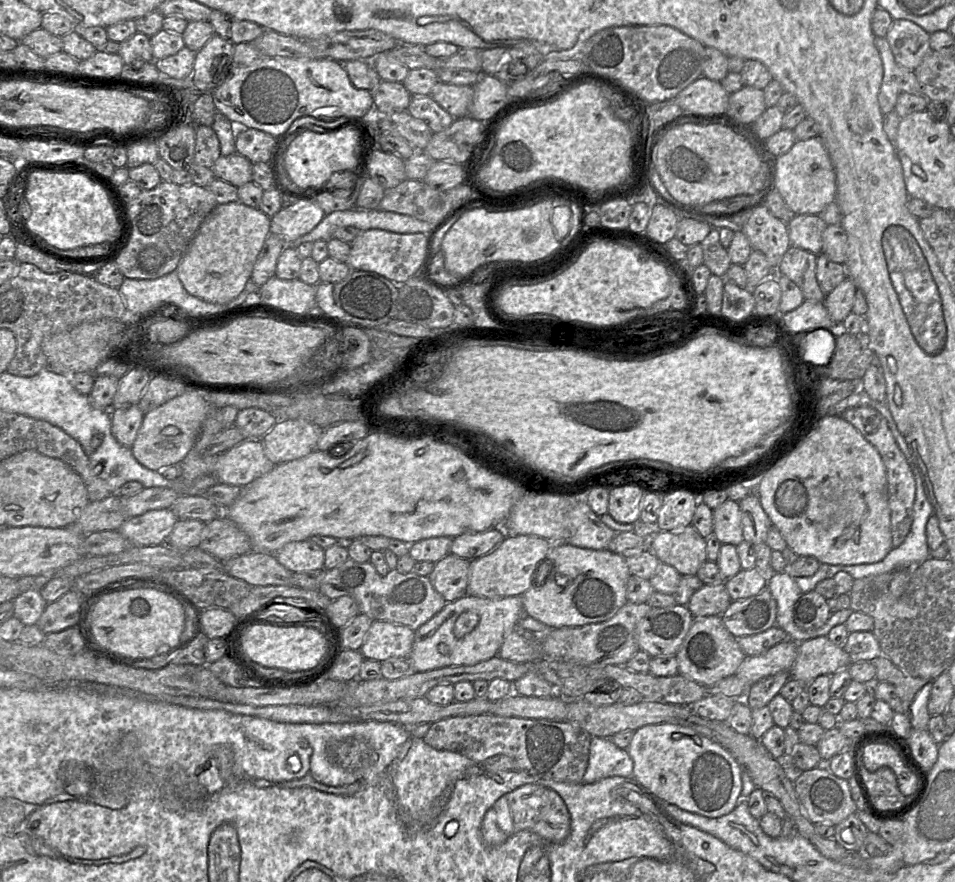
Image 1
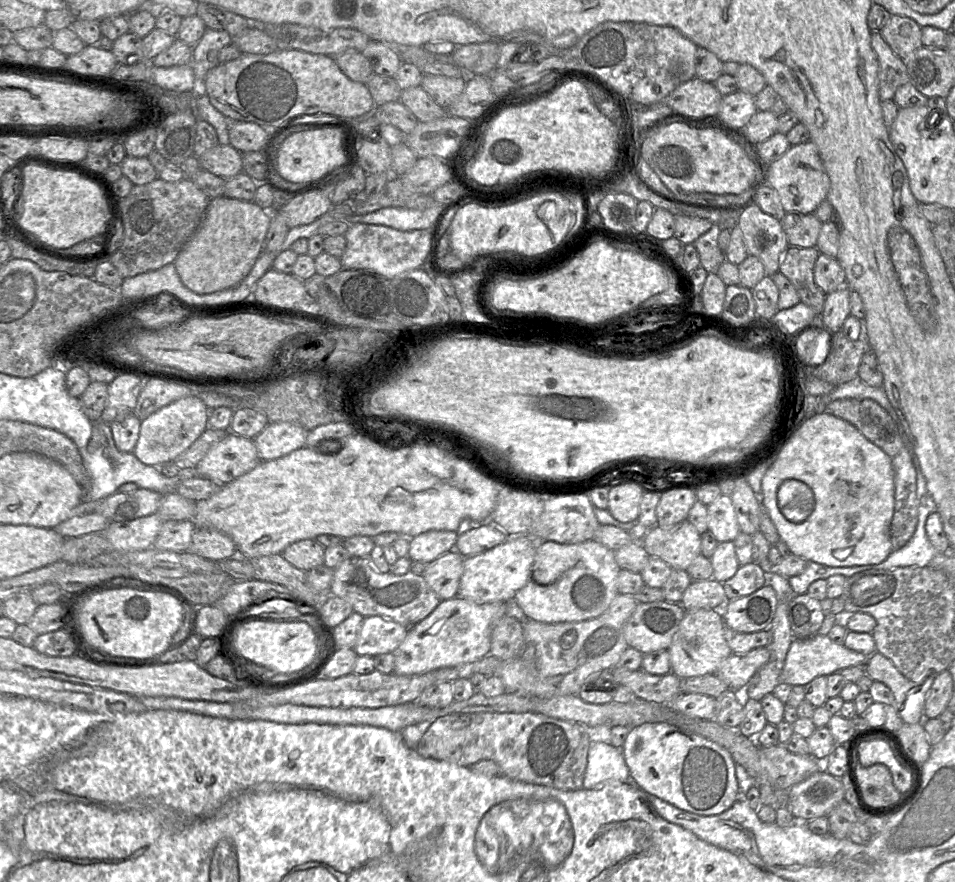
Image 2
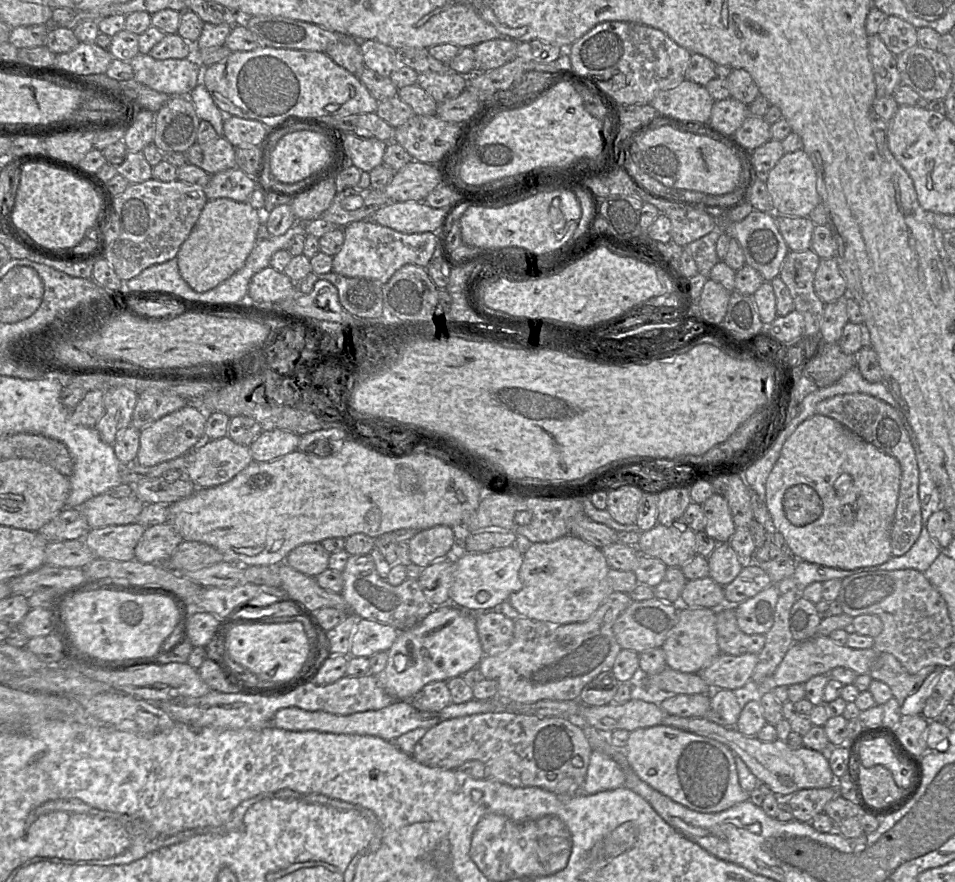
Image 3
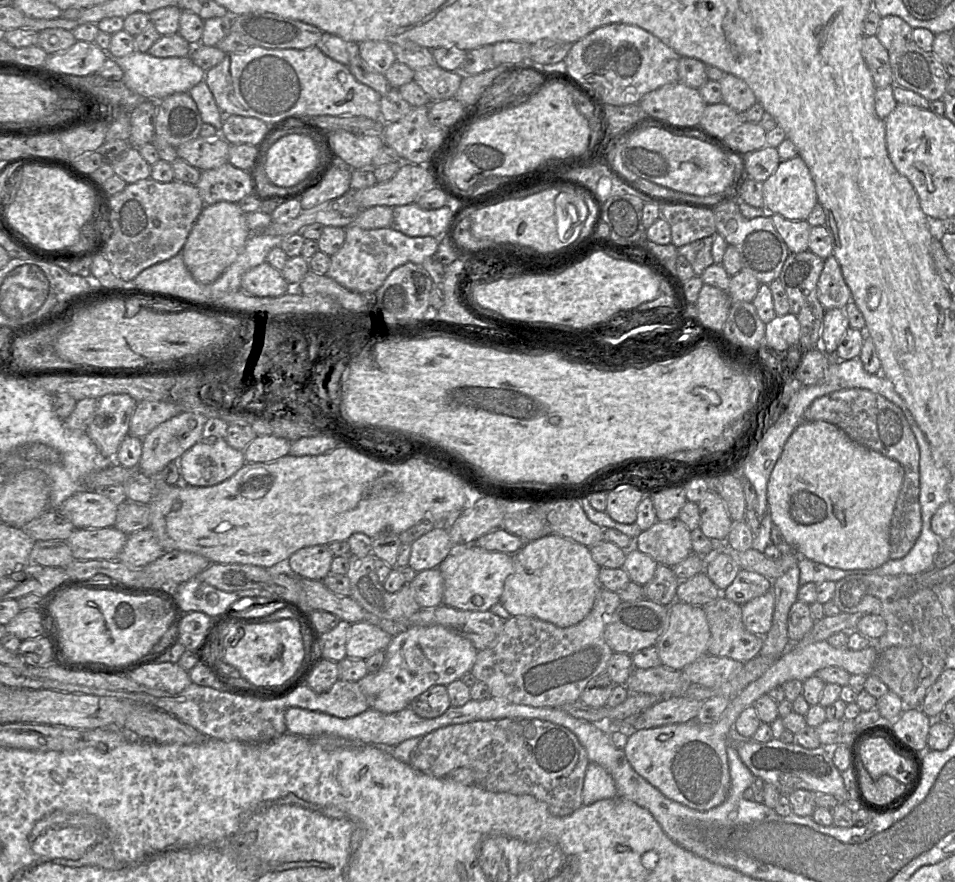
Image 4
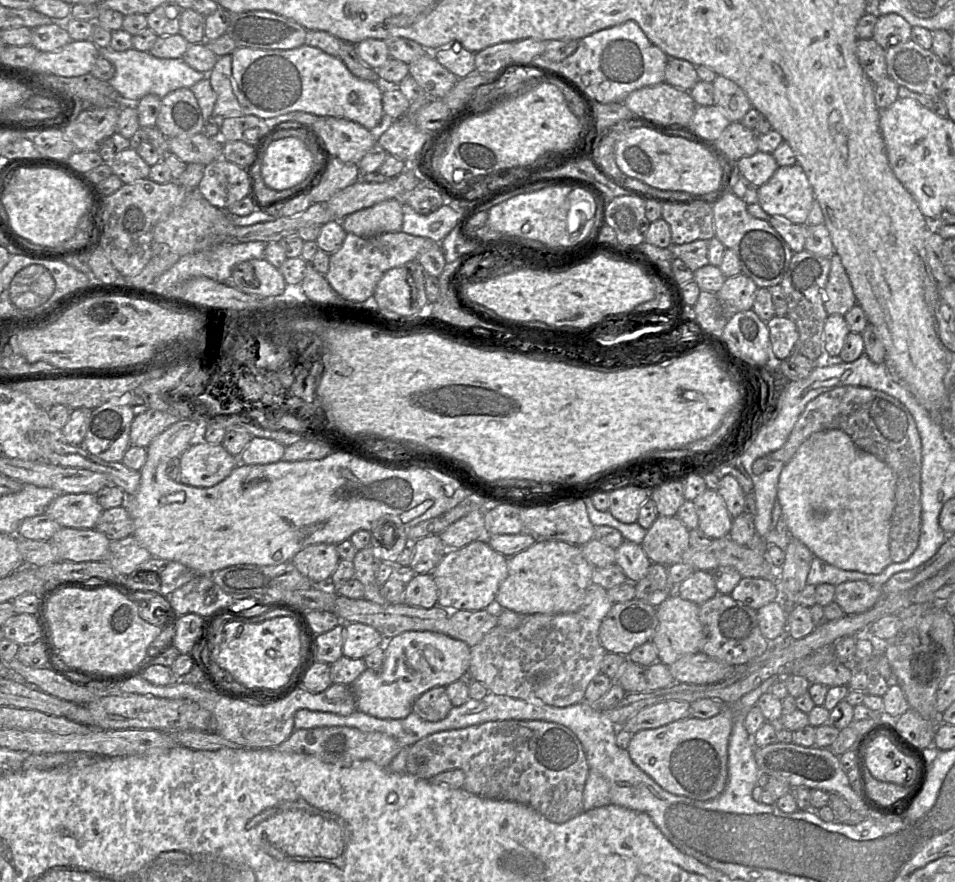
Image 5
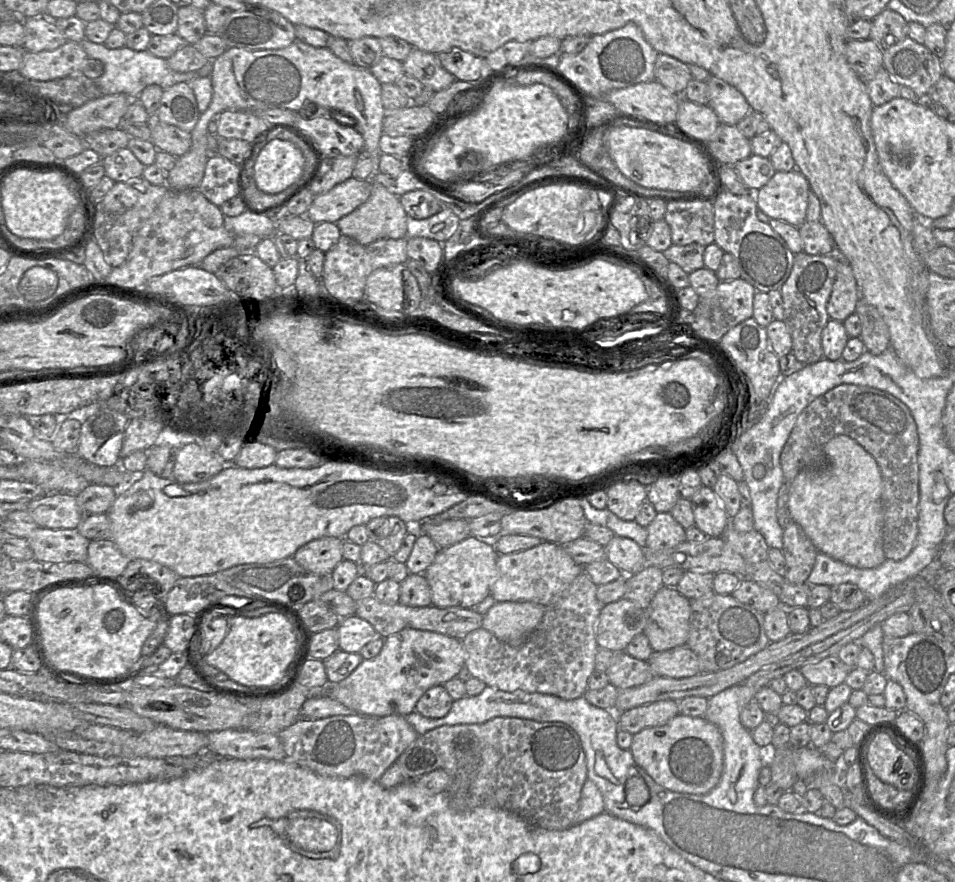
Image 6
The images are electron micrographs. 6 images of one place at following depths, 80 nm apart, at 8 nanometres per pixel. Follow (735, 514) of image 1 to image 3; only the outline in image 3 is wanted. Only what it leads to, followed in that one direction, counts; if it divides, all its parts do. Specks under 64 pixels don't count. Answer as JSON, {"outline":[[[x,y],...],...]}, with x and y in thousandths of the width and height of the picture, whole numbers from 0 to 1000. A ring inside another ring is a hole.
{"outline":[[[748,559],[735,571],[735,576],[739,586],[737,602],[752,617],[763,616],[772,598],[760,565]]]}

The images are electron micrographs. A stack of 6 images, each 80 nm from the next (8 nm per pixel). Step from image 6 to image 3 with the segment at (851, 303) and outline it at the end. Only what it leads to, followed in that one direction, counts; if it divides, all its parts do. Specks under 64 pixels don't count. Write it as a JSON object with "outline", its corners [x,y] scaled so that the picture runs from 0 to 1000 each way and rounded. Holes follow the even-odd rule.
{"outline":[[[873,293],[859,295],[852,314],[852,329],[864,344],[887,336],[887,321]]]}

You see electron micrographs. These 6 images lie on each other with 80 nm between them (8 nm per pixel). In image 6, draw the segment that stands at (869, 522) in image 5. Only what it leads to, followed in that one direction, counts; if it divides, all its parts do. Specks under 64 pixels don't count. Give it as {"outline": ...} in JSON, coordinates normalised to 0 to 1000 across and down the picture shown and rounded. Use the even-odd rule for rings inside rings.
{"outline":[[[886,493],[872,495],[863,506],[866,527],[860,533],[842,533],[827,550],[824,575],[858,626],[897,644],[917,644],[929,633],[925,622],[925,545],[921,531],[895,499]]]}

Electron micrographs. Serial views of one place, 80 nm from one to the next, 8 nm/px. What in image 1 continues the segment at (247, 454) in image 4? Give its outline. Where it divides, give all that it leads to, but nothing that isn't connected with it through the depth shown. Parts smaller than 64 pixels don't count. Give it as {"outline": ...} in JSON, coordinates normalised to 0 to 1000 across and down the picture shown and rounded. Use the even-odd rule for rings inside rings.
{"outline":[[[291,476],[274,497],[279,517],[288,526],[317,519],[332,510],[338,486],[319,476]]]}

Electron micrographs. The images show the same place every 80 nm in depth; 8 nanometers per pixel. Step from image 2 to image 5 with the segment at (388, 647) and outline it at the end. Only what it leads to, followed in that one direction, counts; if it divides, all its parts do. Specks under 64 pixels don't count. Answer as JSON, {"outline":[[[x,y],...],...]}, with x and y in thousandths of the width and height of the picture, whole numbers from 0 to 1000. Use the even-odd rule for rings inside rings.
{"outline":[[[375,705],[361,706],[358,740],[365,746],[380,746],[391,735],[402,731],[404,726],[387,709]]]}

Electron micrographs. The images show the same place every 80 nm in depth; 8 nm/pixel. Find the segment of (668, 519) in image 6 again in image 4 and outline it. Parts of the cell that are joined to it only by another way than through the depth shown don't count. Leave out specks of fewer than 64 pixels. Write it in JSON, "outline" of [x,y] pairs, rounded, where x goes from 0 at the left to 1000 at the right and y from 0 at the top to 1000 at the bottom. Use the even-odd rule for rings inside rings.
{"outline":[[[710,587],[687,591],[665,610],[664,620],[690,639],[704,643],[726,627],[724,602]]]}

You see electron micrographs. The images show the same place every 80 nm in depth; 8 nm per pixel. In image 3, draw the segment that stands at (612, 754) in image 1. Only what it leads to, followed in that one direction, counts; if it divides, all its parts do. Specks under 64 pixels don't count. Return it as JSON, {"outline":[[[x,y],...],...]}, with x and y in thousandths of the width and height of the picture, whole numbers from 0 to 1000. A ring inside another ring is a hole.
{"outline":[[[621,850],[618,856],[612,900],[644,896],[654,891],[654,878],[645,863],[637,856]]]}

